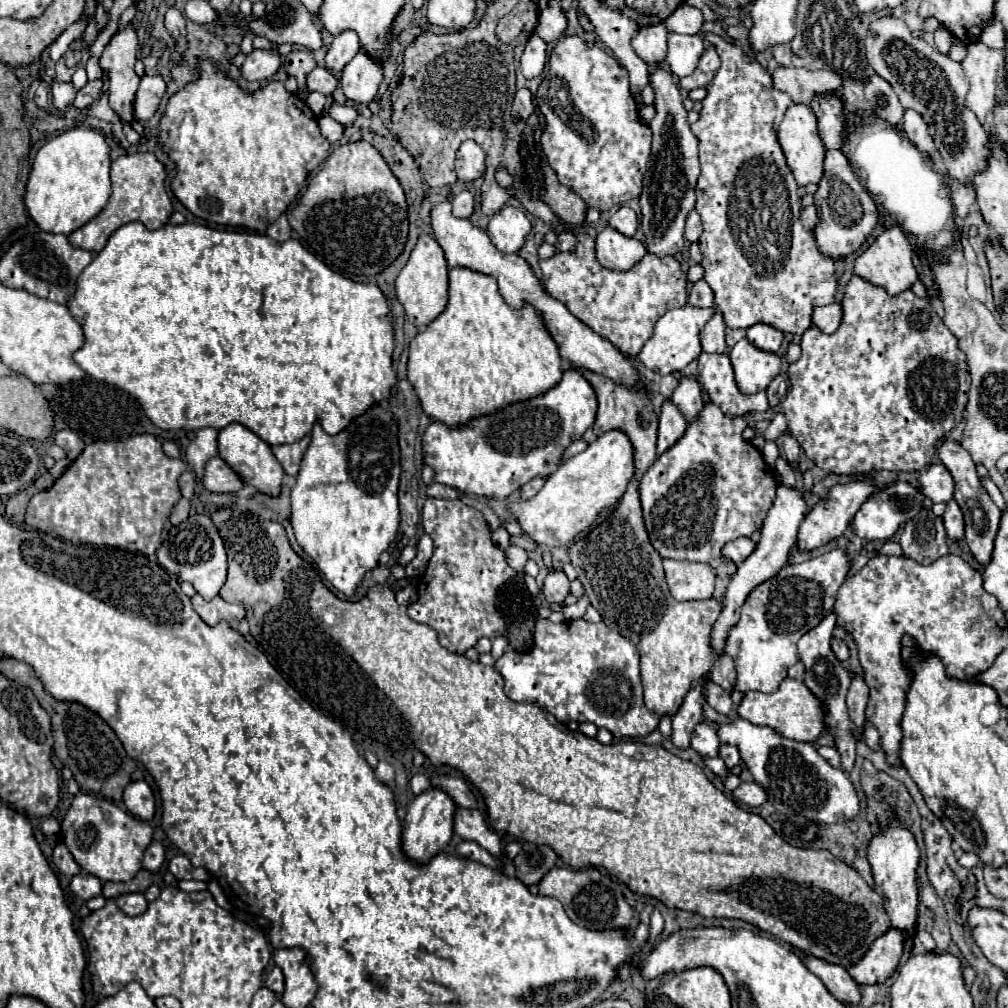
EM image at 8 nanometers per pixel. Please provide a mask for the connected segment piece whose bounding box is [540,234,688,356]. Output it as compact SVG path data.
M576 234L576 248L572 252L556 252L552 258L540 260L540 268L544 274L546 290L554 298L564 302L568 306L568 310L572 310L572 314L576 314L576 318L580 318L584 324L592 326L592 330L596 330L598 334L604 334L614 346L618 346L628 356L636 356L642 350L644 342L652 336L656 320L670 308L684 306L686 296L688 296L686 274L682 272L682 266L674 256L660 258L654 254L646 254L644 260L640 260L632 270L614 272L614 270L600 266L600 262L596 260L594 238L590 238L588 234Z

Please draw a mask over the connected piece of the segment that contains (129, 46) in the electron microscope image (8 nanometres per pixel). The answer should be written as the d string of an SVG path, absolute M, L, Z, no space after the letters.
M126 26L126 30L118 32L110 44L104 48L100 66L104 72L108 72L110 78L110 88L108 88L108 100L110 108L124 120L132 122L132 104L134 96L138 90L140 78L134 72L134 62L136 62L136 32L132 26Z

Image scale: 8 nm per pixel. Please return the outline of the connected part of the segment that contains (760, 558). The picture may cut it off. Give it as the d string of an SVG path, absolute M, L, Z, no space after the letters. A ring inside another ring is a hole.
M778 486L776 490L776 500L762 524L762 538L756 546L756 550L742 562L738 564L738 572L732 576L730 584L728 584L728 590L724 594L724 608L718 616L718 620L714 622L712 626L712 634L710 634L710 642L712 642L712 648L716 654L724 654L724 644L726 644L726 638L728 638L728 630L740 620L740 608L744 604L744 600L748 598L748 594L762 582L766 582L768 578L776 576L778 570L788 562L788 556L796 544L796 536L798 536L798 526L800 522L804 520L804 514L806 514L806 502L804 502L804 496L802 492L798 492L796 488L786 488L786 486Z

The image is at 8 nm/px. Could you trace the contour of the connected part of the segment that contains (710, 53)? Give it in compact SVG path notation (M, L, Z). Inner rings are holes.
M708 48L700 62L698 62L698 68L694 70L692 76L686 76L686 78L680 78L680 88L684 90L694 90L694 88L704 88L708 86L708 82L714 78L716 70L720 68L720 58L716 54L714 48Z

